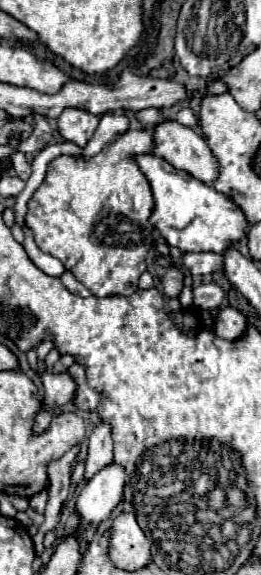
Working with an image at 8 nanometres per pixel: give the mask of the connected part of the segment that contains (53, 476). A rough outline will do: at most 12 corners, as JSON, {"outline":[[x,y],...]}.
{"outline":[[80,445],[48,463],[48,505],[32,537],[38,555],[58,523]]}

